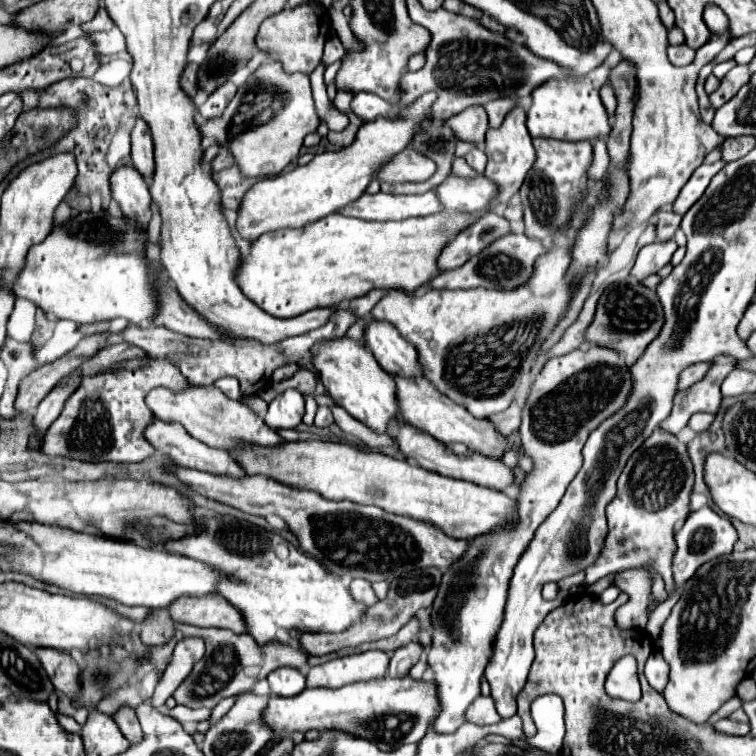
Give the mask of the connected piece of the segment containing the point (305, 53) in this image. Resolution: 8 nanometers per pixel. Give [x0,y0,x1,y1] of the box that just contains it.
[255,4,331,76]

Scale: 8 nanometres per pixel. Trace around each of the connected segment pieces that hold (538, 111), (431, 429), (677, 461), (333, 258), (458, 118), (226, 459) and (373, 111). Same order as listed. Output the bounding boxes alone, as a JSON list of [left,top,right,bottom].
[[527,50,621,140],[395,378,509,458],[585,428,693,588],[235,212,481,318],[445,106,489,146],[145,420,245,478],[351,94,399,122]]

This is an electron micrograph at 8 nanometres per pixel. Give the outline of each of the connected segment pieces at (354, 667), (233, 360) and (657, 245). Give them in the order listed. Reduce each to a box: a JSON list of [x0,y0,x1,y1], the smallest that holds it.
[[307,650,389,686],[117,308,355,394],[631,240,677,280]]

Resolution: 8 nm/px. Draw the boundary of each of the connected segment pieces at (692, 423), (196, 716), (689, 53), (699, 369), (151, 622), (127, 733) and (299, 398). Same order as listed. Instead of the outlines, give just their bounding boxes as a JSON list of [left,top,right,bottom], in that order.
[[689,412,715,434],[169,706,211,724],[667,44,695,66],[679,362,711,390],[141,610,175,646],[115,708,143,744],[265,388,305,430]]

